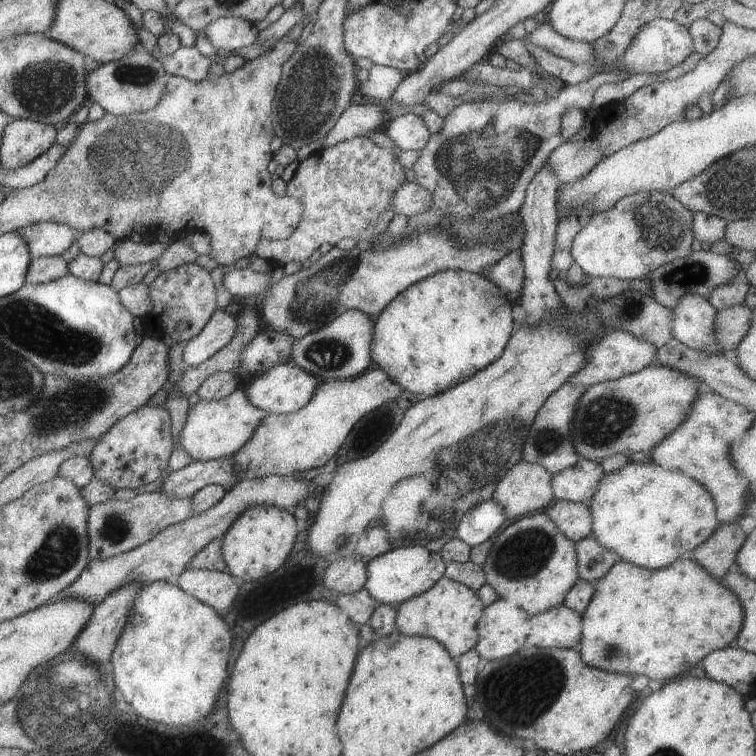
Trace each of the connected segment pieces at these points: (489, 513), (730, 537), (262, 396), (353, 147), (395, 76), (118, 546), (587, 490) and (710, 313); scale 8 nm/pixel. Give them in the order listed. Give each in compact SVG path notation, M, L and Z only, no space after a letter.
M492 499L477 504L461 518L457 538L471 547L482 544L507 524L503 508Z
M737 521L720 523L719 527L691 553L701 567L714 578L722 578L728 568L735 562L740 547L744 544L747 534Z
M284 364L274 365L269 371L254 375L241 385L246 398L256 408L267 413L290 414L298 412L314 394L314 389L318 386L320 380L302 370L298 365Z
M354 137L333 147L319 149L299 164L292 179L287 182L285 195L301 200L303 204L299 227L290 238L281 241L262 239L255 253L279 269L292 260L304 262L306 258L313 259L325 248L334 247L342 238L354 238L358 242L374 239L385 233L390 226L395 215L392 202L394 193L406 182L404 167L398 161L398 153L376 145L367 137Z
M375 65L370 71L367 82L359 84L357 99L363 102L384 102L390 100L396 87L402 82L405 73L396 67Z
M162 491L153 493L132 492L128 501L108 499L89 508L86 532L90 559L107 559L128 552L146 541L152 540L167 526L182 522L191 512L191 497L185 499L167 497Z
M582 457L574 466L552 475L555 500L564 499L588 507L595 488L604 475L600 462Z
M684 293L670 309L674 315L673 336L690 348L720 353L713 329L716 308L698 293Z

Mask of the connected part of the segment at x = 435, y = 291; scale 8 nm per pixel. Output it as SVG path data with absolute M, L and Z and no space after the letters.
M455 270L435 272L407 287L374 319L371 340L373 364L398 383L404 394L410 392L420 398L436 396L499 358L515 330L512 307L508 294L484 274Z

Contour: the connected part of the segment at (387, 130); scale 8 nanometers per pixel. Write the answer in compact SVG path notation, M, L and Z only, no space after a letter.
M414 113L394 117L383 128L384 133L399 149L422 150L431 137L430 129L424 119Z

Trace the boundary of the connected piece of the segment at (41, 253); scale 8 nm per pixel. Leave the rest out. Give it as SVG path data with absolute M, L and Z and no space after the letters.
M42 221L17 230L26 241L32 258L61 255L79 233L68 225Z

